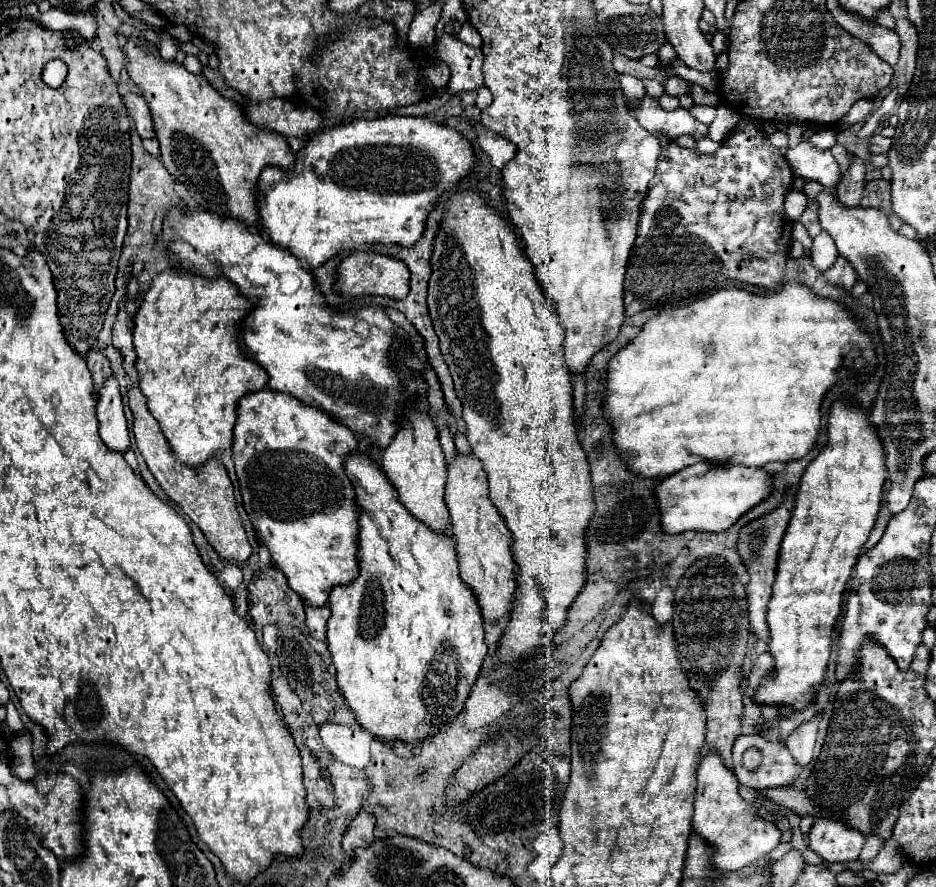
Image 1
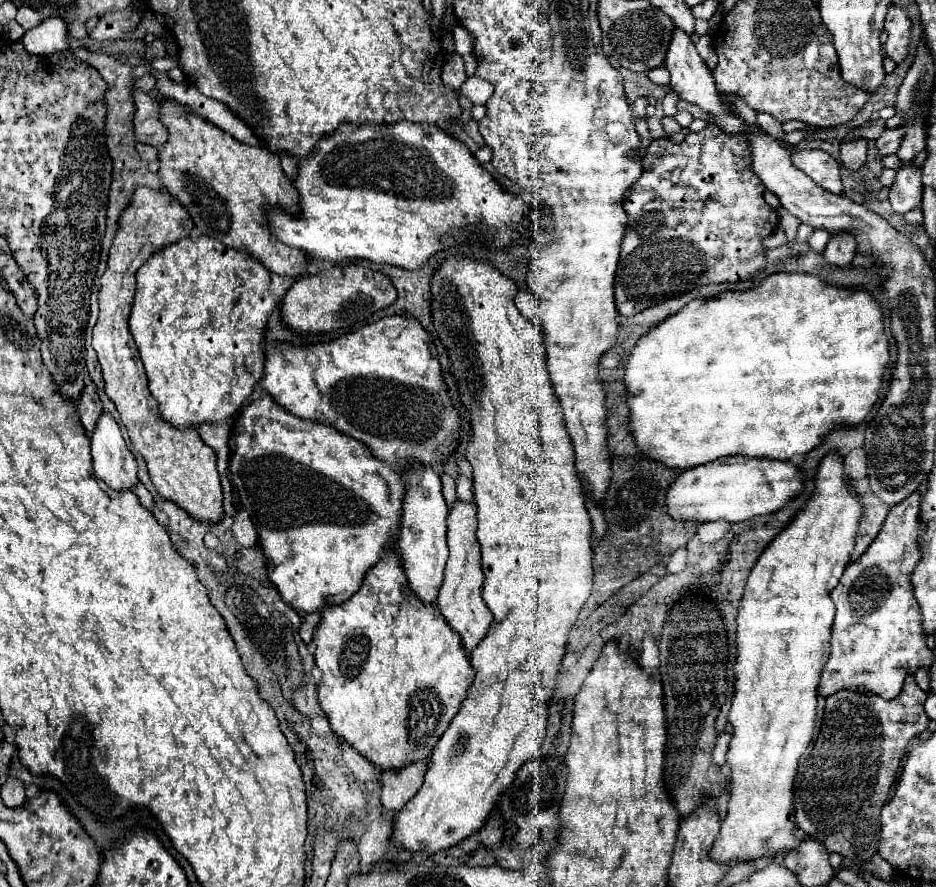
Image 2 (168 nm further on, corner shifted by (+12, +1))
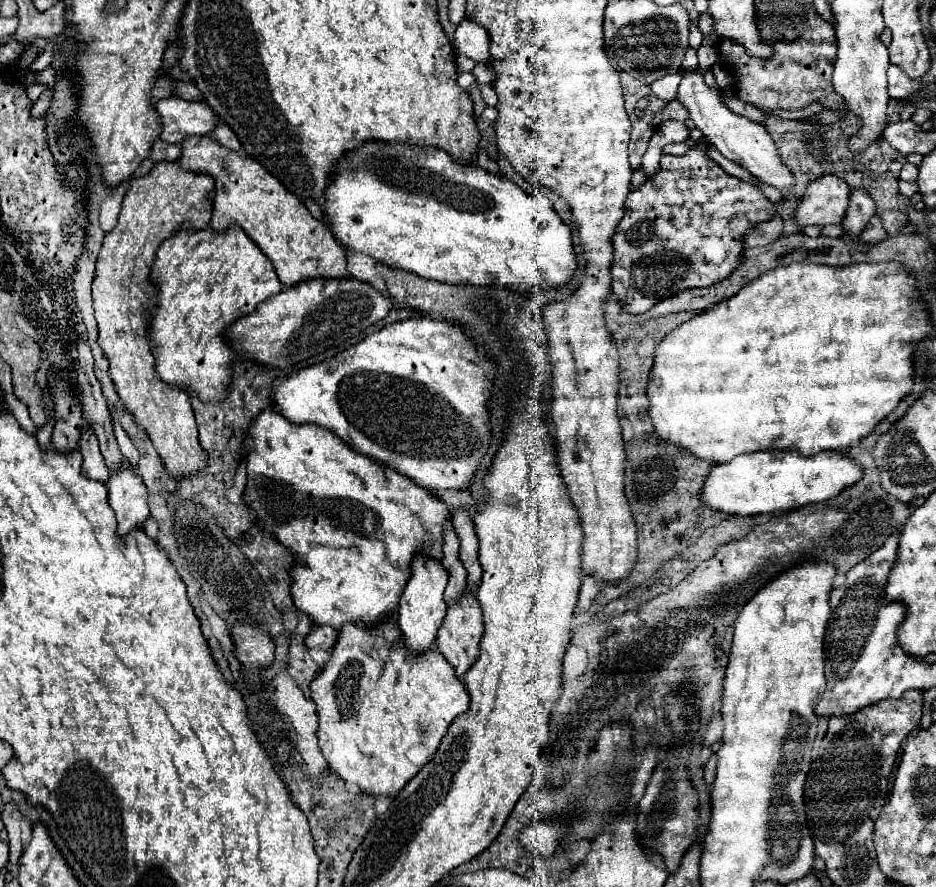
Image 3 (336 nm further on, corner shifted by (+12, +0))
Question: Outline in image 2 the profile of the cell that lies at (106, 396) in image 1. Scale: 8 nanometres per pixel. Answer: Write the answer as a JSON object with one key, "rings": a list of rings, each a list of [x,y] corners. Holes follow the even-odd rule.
{"rings":[[[102,414],[92,436],[94,474],[116,492],[130,492],[140,484],[134,454],[128,450],[120,426],[110,414]]]}

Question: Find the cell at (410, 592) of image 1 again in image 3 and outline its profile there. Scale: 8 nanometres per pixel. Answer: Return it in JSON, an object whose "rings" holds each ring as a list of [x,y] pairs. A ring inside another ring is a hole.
{"rings":[[[394,617],[374,627],[342,625],[330,651],[330,661],[310,683],[310,693],[318,707],[316,735],[330,769],[372,795],[396,795],[434,757],[448,725],[470,705],[470,695],[452,663],[438,649],[412,653]]]}

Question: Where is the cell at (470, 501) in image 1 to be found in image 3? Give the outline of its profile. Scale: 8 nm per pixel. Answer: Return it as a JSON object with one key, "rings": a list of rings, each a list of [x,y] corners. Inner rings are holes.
{"rings":[[[466,585],[462,595],[448,605],[446,617],[444,617],[444,621],[438,629],[438,637],[436,637],[438,651],[442,651],[444,657],[454,665],[458,677],[462,677],[478,657],[478,651],[480,651],[478,643],[480,643],[480,637],[482,637],[482,627],[484,627],[484,615],[482,615],[482,607],[478,603],[476,591],[472,591]]]}

